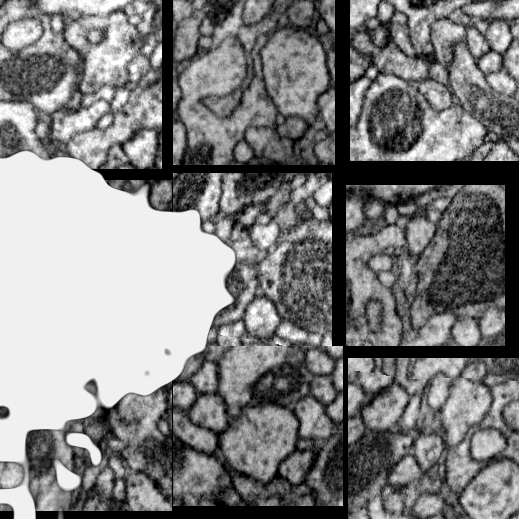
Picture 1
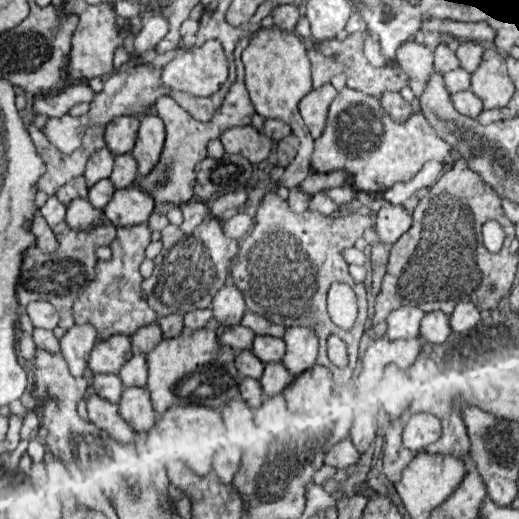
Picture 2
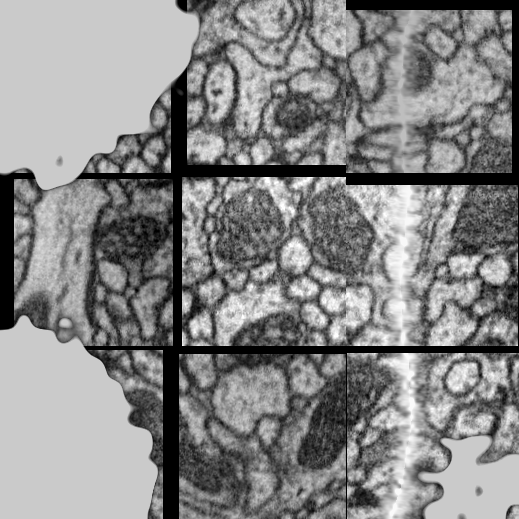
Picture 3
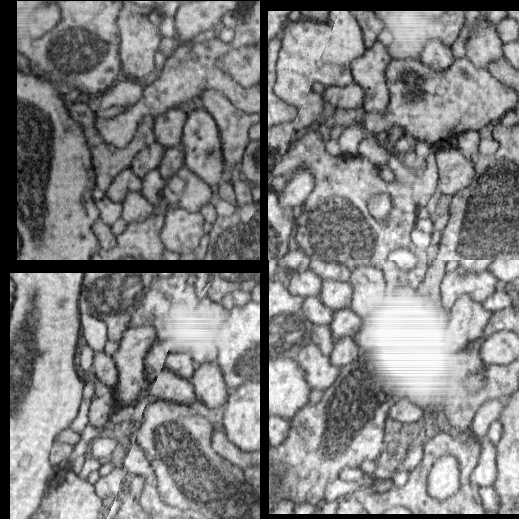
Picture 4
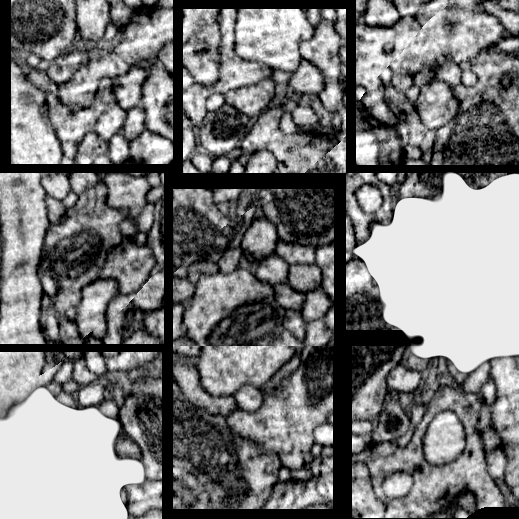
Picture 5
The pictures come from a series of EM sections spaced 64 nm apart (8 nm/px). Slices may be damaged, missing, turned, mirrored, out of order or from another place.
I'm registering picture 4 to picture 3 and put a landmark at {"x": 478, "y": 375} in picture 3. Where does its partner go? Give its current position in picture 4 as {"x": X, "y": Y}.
{"x": 491, "y": 377}

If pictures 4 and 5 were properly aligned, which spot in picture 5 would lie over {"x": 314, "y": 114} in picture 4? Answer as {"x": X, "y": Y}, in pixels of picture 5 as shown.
{"x": 267, "y": 100}

